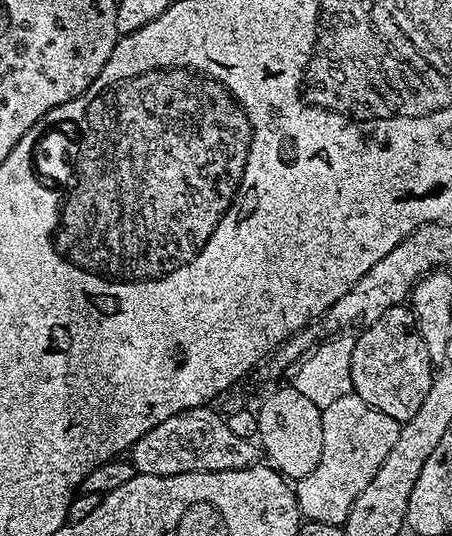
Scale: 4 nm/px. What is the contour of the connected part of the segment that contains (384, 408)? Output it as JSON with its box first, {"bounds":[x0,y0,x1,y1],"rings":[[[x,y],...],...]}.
{"bounds":[351,305,435,423],"rings":[[[408,305],[393,306],[379,320],[368,323],[365,331],[355,338],[351,352],[352,393],[358,394],[371,408],[402,423],[411,420],[423,404],[435,377],[435,363],[427,356],[423,336],[419,336],[417,322]]]}

